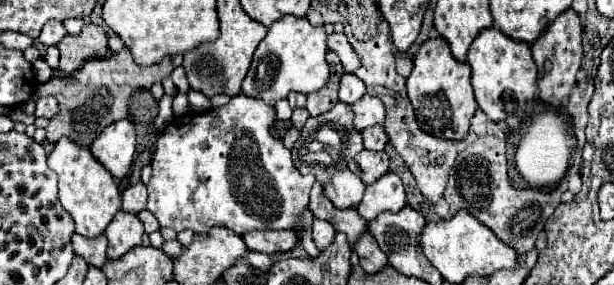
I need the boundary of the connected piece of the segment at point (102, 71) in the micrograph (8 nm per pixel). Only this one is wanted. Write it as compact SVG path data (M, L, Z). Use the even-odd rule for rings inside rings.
M121 49L109 57L89 59L79 71L53 77L37 89L37 97L53 95L59 103L59 113L47 125L47 143L57 143L61 137L69 137L81 147L89 147L93 139L109 125L129 115L129 97L135 89L151 89L153 83L163 81L173 73L171 57L163 57L159 63L141 67L133 61L129 49Z

